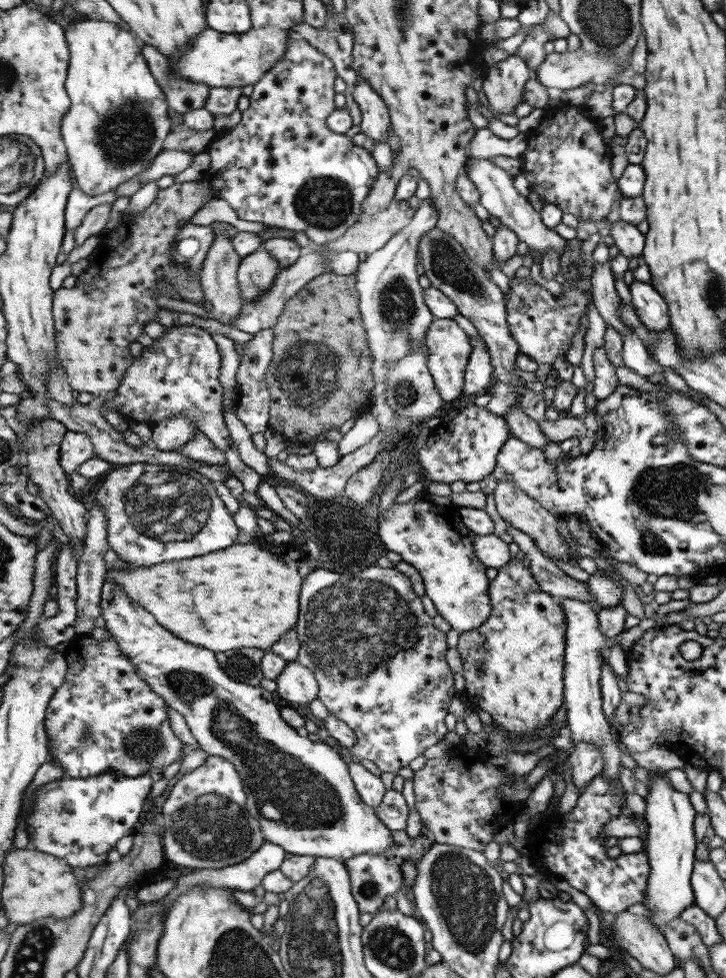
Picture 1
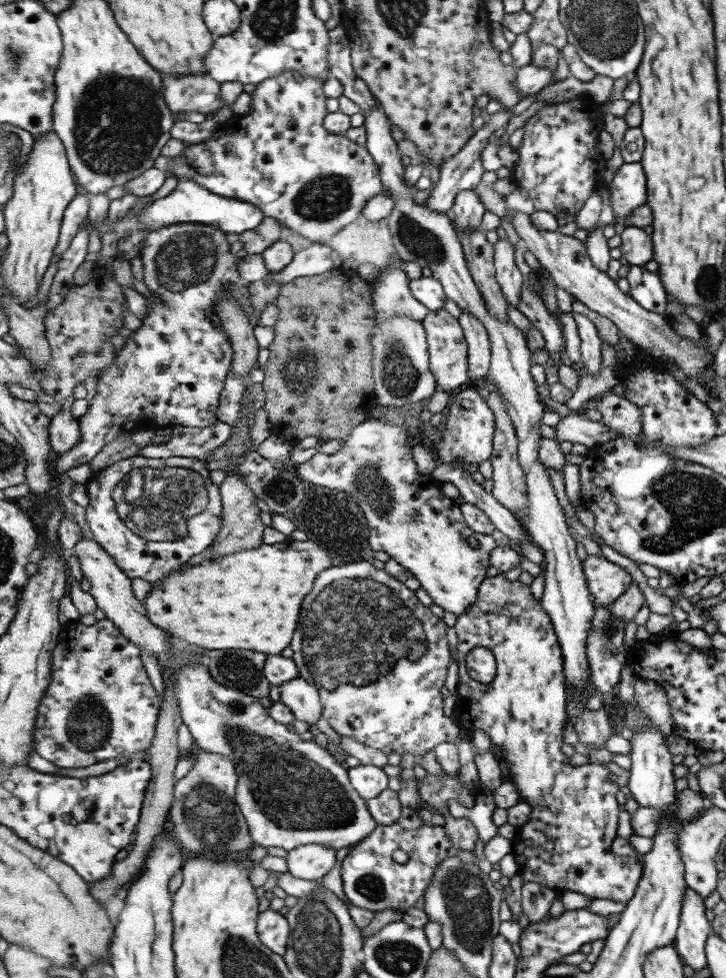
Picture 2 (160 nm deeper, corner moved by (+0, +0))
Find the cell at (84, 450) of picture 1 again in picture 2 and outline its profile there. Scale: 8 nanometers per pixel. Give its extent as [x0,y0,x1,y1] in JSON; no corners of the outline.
[49,411,82,454]

